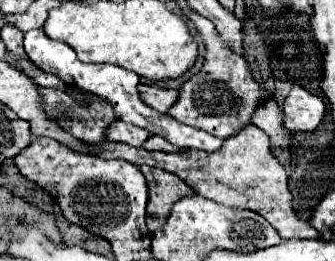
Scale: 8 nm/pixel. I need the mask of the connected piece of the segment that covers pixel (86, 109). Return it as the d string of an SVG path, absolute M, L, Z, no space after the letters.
M39 88L43 98L43 110L49 118L57 120L69 134L83 142L101 142L105 138L107 126L117 120L113 108L93 96L93 102L79 104L67 92L55 88Z

